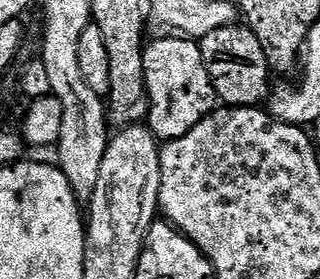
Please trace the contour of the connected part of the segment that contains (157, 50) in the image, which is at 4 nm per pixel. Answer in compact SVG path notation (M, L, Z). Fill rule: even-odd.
M159 36L143 47L147 99L151 101L149 129L160 143L188 134L206 114L216 109L215 89L203 63L199 42L182 36Z

